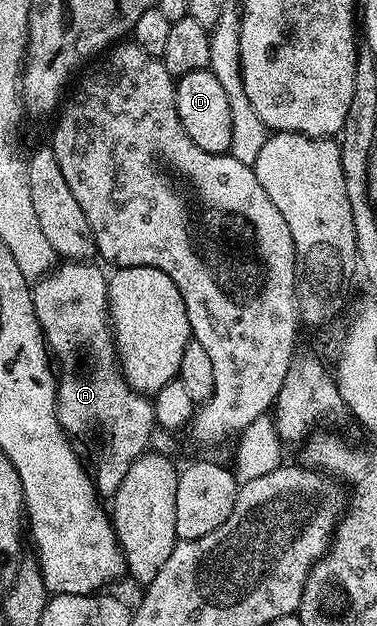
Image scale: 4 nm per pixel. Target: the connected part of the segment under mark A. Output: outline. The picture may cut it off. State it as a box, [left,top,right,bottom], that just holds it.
[31,260,157,498]

